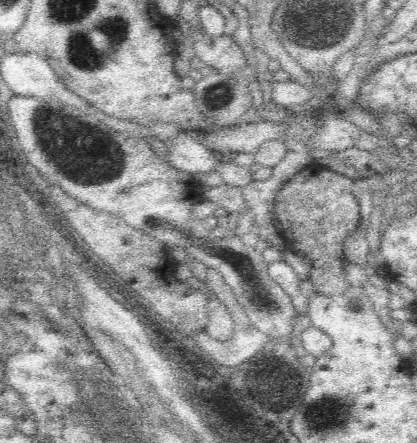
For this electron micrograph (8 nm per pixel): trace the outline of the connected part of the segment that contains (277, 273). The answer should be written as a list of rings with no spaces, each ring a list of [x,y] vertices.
[[[282,258],[282,260],[275,260],[272,264],[268,265],[268,273],[271,275],[272,280],[278,282],[286,290],[285,293],[289,294],[294,308],[298,312],[306,312],[308,294],[305,293],[301,286],[304,280],[298,277],[293,266],[288,266]]]

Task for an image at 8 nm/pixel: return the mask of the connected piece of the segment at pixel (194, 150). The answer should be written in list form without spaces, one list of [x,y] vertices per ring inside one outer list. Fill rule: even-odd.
[[[184,132],[172,140],[168,159],[169,165],[192,175],[196,172],[216,172],[215,168],[220,164],[214,151],[200,141],[185,136]]]

